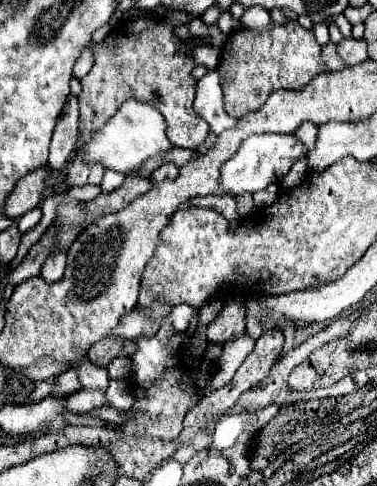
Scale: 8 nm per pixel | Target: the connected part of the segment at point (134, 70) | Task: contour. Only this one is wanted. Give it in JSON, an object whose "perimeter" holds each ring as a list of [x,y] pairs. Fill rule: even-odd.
{"perimeter":[[[138,17],[132,21],[122,21],[118,29],[114,29],[102,45],[94,47],[94,67],[80,81],[82,95],[80,101],[80,133],[84,143],[92,137],[94,131],[104,127],[104,123],[118,113],[122,103],[134,95],[134,83],[130,79],[152,79],[150,83],[150,101],[166,119],[166,137],[172,147],[196,149],[204,143],[210,129],[208,123],[202,121],[194,109],[194,93],[196,81],[192,79],[192,51],[188,51],[186,43],[180,41],[172,33],[172,25],[166,21],[154,21],[148,17]]]}

